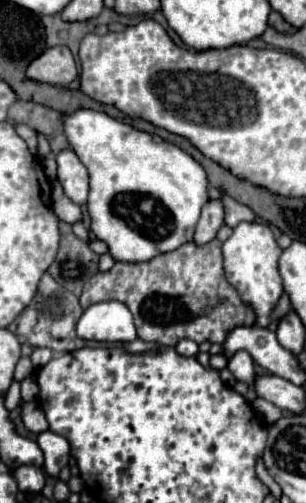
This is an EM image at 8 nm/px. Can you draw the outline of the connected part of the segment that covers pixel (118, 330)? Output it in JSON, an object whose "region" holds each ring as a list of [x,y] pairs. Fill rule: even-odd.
{"region":[[[115,300],[93,304],[79,318],[77,336],[95,342],[133,342],[137,338],[133,314]]]}

